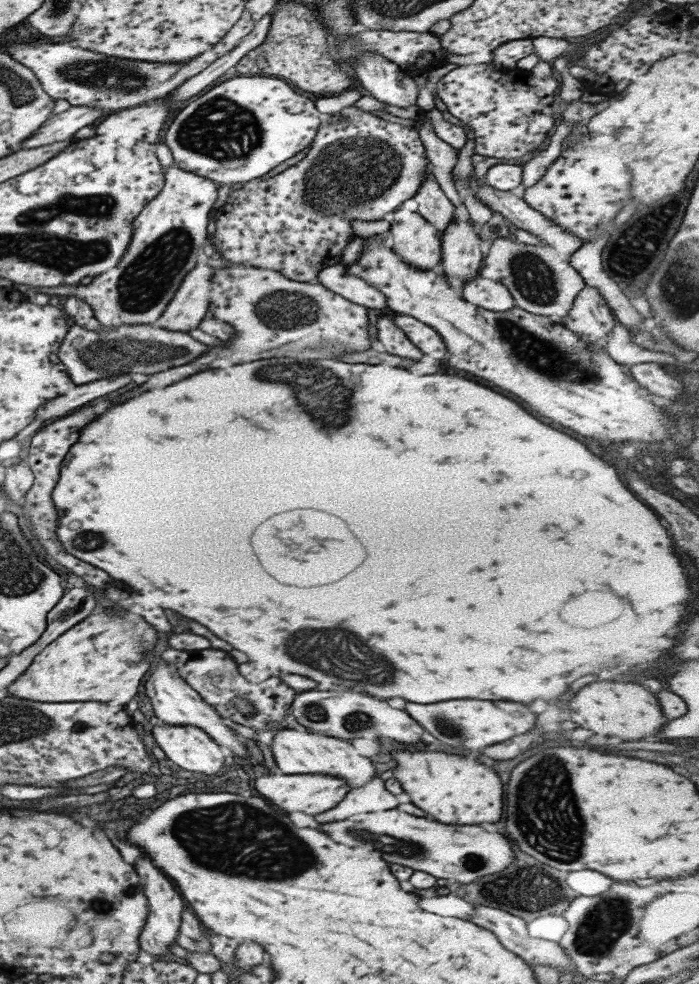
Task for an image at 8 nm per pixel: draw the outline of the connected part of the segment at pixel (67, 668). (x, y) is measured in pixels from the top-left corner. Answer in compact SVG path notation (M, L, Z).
M108 612L94 614L64 632L18 678L8 686L8 693L34 702L116 702L126 706L138 694L144 675L151 666L150 652L154 651L157 634L134 613Z

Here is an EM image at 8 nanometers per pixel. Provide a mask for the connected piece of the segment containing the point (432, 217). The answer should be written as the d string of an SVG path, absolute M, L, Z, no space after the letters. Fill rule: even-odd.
M426 170L424 180L412 200L418 203L418 212L433 224L442 236L454 218L455 206L445 196L440 185L432 179L430 170Z

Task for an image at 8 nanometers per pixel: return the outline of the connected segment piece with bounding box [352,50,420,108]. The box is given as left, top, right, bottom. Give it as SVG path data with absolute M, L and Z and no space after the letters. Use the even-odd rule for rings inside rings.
M365 50L352 67L364 90L368 90L376 100L398 108L416 106L420 86L413 78L404 78L397 64L371 50Z

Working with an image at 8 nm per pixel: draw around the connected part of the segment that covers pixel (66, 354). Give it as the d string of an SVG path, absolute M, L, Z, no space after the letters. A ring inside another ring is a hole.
M72 323L59 350L58 358L66 365L74 384L83 385L121 374L129 374L137 380L143 380L162 372L162 368L152 368L152 362L164 364L166 368L182 366L204 354L208 346L200 344L198 340L192 340L189 332L158 328L154 324L102 327L101 331L96 332ZM130 358L132 362L128 362Z

